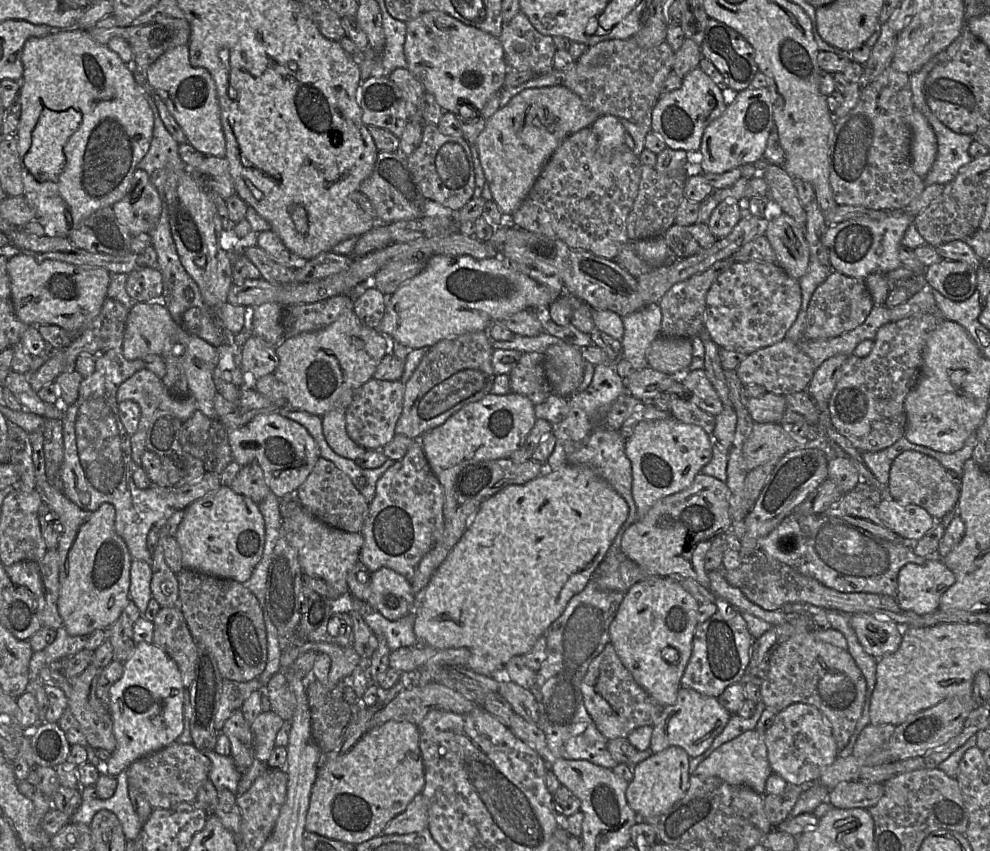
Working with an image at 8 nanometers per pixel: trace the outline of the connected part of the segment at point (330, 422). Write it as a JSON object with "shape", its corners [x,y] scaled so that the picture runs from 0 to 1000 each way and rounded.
{"shape":[[[337,479],[325,491],[326,510],[333,526],[342,536],[360,541],[370,532],[370,528],[360,522],[351,510],[349,481]]]}

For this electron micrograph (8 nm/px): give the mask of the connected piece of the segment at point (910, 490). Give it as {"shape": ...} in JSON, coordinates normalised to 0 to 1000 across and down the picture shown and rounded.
{"shape":[[[917,529],[906,536],[900,546],[895,582],[910,591],[927,593],[936,599],[944,611],[949,611],[966,597],[970,572],[947,541],[935,533]]]}

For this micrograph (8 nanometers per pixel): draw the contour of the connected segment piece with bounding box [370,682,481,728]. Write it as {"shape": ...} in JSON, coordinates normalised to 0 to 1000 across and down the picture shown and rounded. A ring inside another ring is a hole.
{"shape":[[[440,801],[428,806],[413,805],[377,841],[374,855],[394,846],[423,852],[435,834],[472,839],[482,831],[486,828]]]}

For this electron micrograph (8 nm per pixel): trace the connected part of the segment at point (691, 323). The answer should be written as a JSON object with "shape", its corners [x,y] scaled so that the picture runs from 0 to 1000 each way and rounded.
{"shape":[[[739,302],[724,307],[713,318],[681,334],[666,353],[669,367],[667,394],[674,396],[700,397],[711,385],[713,347],[722,328],[742,307]]]}

